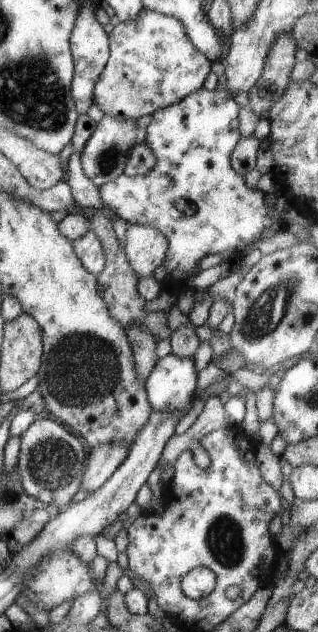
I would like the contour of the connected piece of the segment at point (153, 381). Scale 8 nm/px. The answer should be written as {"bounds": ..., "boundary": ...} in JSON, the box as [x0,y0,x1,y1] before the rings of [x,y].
{"bounds":[145,354,197,411],"boundary":[[[168,354],[158,358],[145,381],[153,411],[179,410],[189,406],[196,395],[197,372],[193,357]]]}

